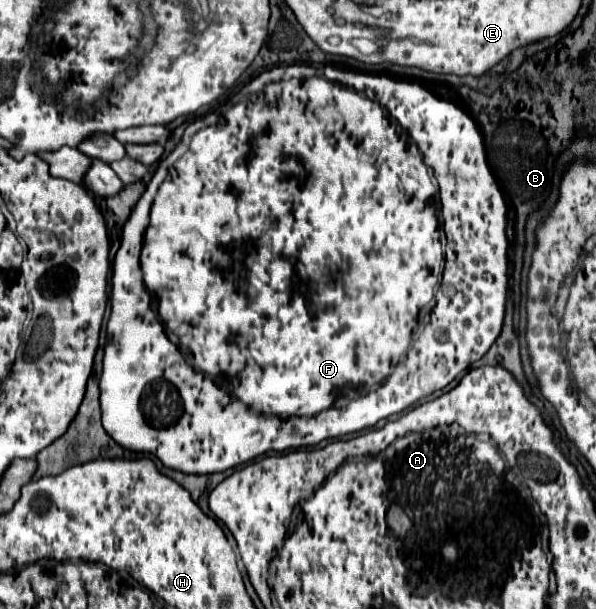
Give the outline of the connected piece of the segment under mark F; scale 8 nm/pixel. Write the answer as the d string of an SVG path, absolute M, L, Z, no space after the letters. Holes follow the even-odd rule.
M325 67L325 69L321 69L321 71L319 71L319 73L321 73L321 75L323 75L323 77L331 77L331 81L343 81L343 85L339 85L339 83L331 83L331 81L327 81L327 79L323 79L323 77L309 77L309 79L277 79L277 73L275 73L275 71L273 71L273 69L271 69L271 71L265 71L265 73L261 73L261 75L259 75L259 77L255 77L255 79L253 79L253 81L251 81L251 83L247 83L247 85L245 85L245 87L243 87L243 89L241 89L241 91L239 91L239 93L237 93L237 95L235 95L235 97L233 97L233 99L231 99L231 105L227 105L227 109L225 109L225 111L219 111L219 117L217 117L217 123L213 123L213 125L207 125L207 127L205 127L205 129L201 129L201 131L197 131L197 133L195 133L195 135L193 135L193 139L191 139L191 145L189 145L189 149L187 149L187 151L185 151L185 153L183 153L183 155L181 155L181 159L177 159L177 161L175 161L175 163L173 163L173 165L171 165L171 167L169 167L169 169L167 169L167 177L165 177L165 181L163 181L163 183L161 183L161 185L159 185L159 189L157 189L157 195L155 195L155 199L153 199L153 205L151 205L151 219L149 219L149 225L147 225L147 227L145 227L145 233L143 233L143 205L147 205L147 193L143 193L143 197L141 197L141 199L139 199L139 203L137 203L137 205L135 205L135 207L133 207L133 211L131 211L131 215L129 215L129 219L127 219L127 223L125 223L125 227L123 227L123 233L121 233L121 237L133 237L133 233L137 233L137 231L139 231L139 233L141 233L141 235L143 235L143 245L141 245L141 253L137 253L137 261L113 261L113 262L112 262L112 272L113 272L113 273L112 273L112 275L111 275L111 299L109 299L109 303L111 303L111 315L109 315L109 321L107 321L107 341L109 341L109 343L107 343L107 345L105 345L105 357L103 357L103 375L101 375L101 377L100 377L100 380L99 380L99 388L100 388L100 409L101 409L101 413L103 413L103 427L105 427L105 431L107 431L107 433L109 433L109 435L111 435L111 437L113 437L113 439L115 439L115 441L117 441L117 443L119 443L119 445L121 445L121 447L125 447L125 449L129 449L129 451L145 451L145 453L153 453L153 455L155 455L155 457L159 457L159 459L161 459L161 463L163 463L163 465L167 465L167 467L171 467L171 469L179 469L179 471L183 471L183 473L193 473L193 475L209 475L209 473L217 473L217 471L227 471L227 469L233 469L233 467L237 467L237 465L243 465L243 463L249 463L249 461L253 461L253 459L255 459L255 457L259 457L259 455L265 455L265 453L269 453L269 451L285 451L285 449L297 449L297 447L307 447L307 445L317 445L317 443L319 443L319 441L323 441L323 439L335 439L335 437L343 437L343 435L349 435L349 433L357 433L357 431L363 431L363 429L369 429L369 427L373 427L373 425L375 425L375 423L379 423L379 421L381 421L381 419L387 419L387 417L389 417L389 415L397 415L397 413L403 413L403 411L405 411L405 409L409 409L409 407L411 407L411 405L415 405L415 403L417 403L417 401L419 401L419 399L423 399L423 397L429 397L429 395L433 395L433 393L435 393L435 391L441 391L441 389L443 389L443 387L447 387L447 385L449 385L449 383L451 383L451 381L453 381L453 379L455 379L455 377L457 377L457 375L459 375L459 373L463 373L463 371L465 371L465 369L467 369L467 367L469 367L469 365L471 365L471 363L475 363L475 361L479 361L479 359L481 359L481 357L483 357L483 355L485 355L485 353L487 353L487 351L489 351L489 347L491 347L491 345L493 345L493 343L495 343L495 341L497 341L497 337L499 337L499 333L501 333L501 329L503 329L503 321L505 321L505 303L507 303L507 283L509 283L509 277L507 277L507 269L509 269L509 241L507 241L507 227L506 227L506 213L507 213L507 210L506 210L506 207L505 207L505 201L503 201L503 197L502 197L502 195L501 195L501 192L500 192L500 191L499 191L499 187L497 187L497 183L496 183L496 181L493 181L493 179L495 179L495 177L493 177L493 175L491 175L491 169L489 169L489 165L487 165L487 157L485 157L485 147L483 147L483 137L481 137L481 133L479 133L479 129L477 129L477 125L475 125L475 121L473 121L473 119L471 119L471 117L469 117L469 115L467 115L467 113L465 113L465 111L461 111L461 109L459 109L459 107L457 107L457 105L453 105L453 103L451 103L451 101L445 101L445 99L437 99L437 97L435 97L435 95L431 95L431 93L429 93L429 91L427 91L427 89L425 89L425 87L421 87L421 85L419 85L419 83L409 83L409 81L395 81L395 79L389 79L389 77L385 77L385 75L367 75L367 73L355 73L355 71L341 71L341 69L335 69L335 67ZM381 105L383 105L383 107L385 107L385 109L387 109L387 111L389 111L389 113L391 113L391 115L393 115L393 117L395 117L395 119L397 119L397 121L399 121L399 123L401 123L401 125L403 125L403 129L407 129L407 133L411 133L411 139L413 139L413 141L415 141L415 143L417 143L417 145L419 145L419 149L423 149L423 155L421 155L421 151L419 151L419 149L417 149L417 145L415 145L415 143L413 143L413 141L411 141L411 139L409 139L409 135L407 135L407 133L405 133L405 131L403 131L403 129L401 129L401 127L399 127L399 125L397 125L397 123L395 123L395 121L393 121L393 119L391 119L391 117L389 117L389 115L387 115L387 111L385 111L385 109L383 109L383 107L381 107ZM423 157L425 157L425 161L427 161L427 165L429 165L429 169L431 169L431 171L433 171L433 175L435 175L435 179L436 179L436 180L437 180L437 184L438 184L438 187L439 187L439 193L437 193L437 189L435 189L435 185L433 185L433 183L431 183L431 177L429 177L429 169L427 169L427 165L425 165L425 163L423 163ZM441 215L442 215L442 227L443 227L443 231L444 231L444 232L445 232L445 235L446 235L446 238L447 238L447 261L445 261L445 269L447 269L447 273L449 273L449 275L445 275L445 279L443 279L443 281L441 281L441 273L443 273L443 249L441 249ZM433 297L435 297L435 299L437 299L437 305L435 305L435 309L433 309L433 311L431 311L431 321L429 321L429 323L427 323L427 325L425 325L425 327L423 327L423 331L421 331L421 333L419 333L419 337L417 337L417 339L415 339L415 341L413 341L413 329L415 329L415 327L417 327L417 325L419 325L419 311L421 311L421 309L423 309L423 307L425 307L425 305L427 305L427 303L429 303L429 301L431 301L431 299L433 299ZM359 385L369 385L369 387L373 387L373 385L375 385L375 387L373 387L373 391L369 391L369 393L365 393L365 395L355 395L355 397L353 397L353 399L351 399L351 395L347 395L347 389L355 389L355 391L357 391L357 389L359 389Z

